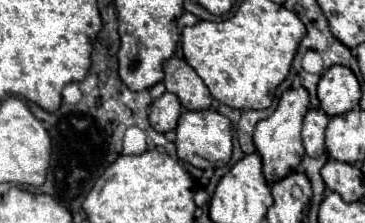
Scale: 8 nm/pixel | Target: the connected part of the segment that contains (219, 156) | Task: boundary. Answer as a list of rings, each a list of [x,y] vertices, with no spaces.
[[[216,110],[182,112],[176,128],[176,150],[182,162],[206,168],[218,168],[218,164],[228,164],[232,158],[232,128],[230,120]]]

